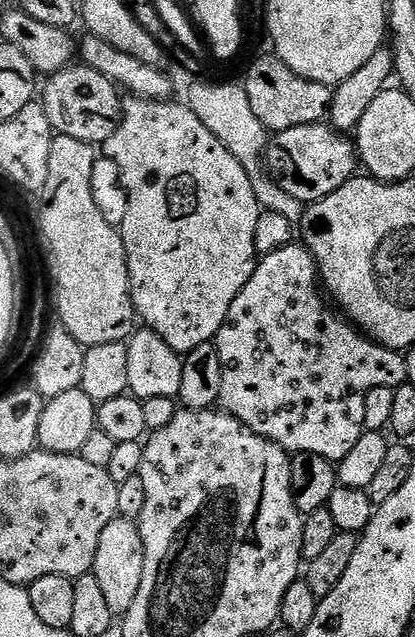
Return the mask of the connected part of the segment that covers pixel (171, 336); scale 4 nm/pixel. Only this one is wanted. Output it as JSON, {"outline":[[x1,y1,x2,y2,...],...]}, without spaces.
{"outline":[[127,97,123,99,123,116,119,122,119,127,109,137,109,141,102,144,101,151,108,155,115,162,115,167,119,170,119,179,123,182,123,191,127,194,127,208,123,211,123,227,121,223,121,234,125,245,125,257,129,265,129,285,131,286,131,300,135,306,136,316,141,320,142,326,146,330,157,333,169,349,186,353,197,349,201,345,212,342,215,334,225,325,229,317,229,305,245,289,249,277,253,277,257,256,255,254,255,242,253,233,257,233,257,217,260,213,257,193,253,193,253,179,249,173,245,173,243,163,201,125,201,120,197,118,197,113,187,106,186,102,160,101,158,99,141,99,138,97]]}

